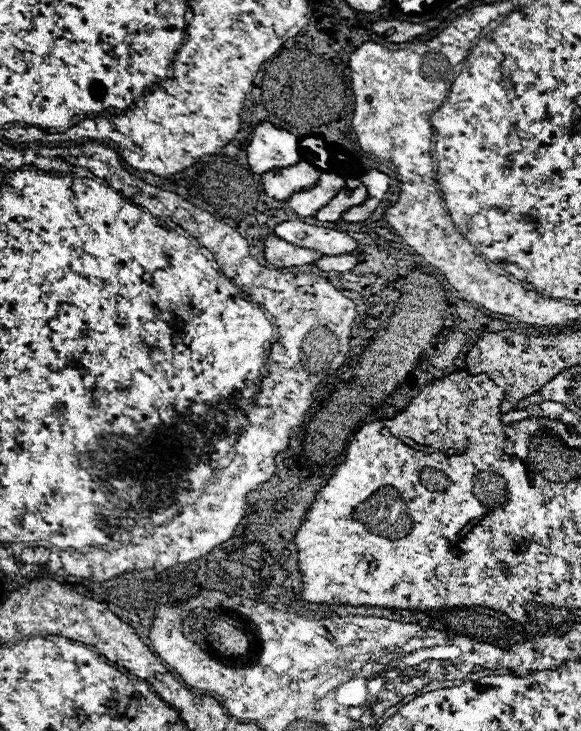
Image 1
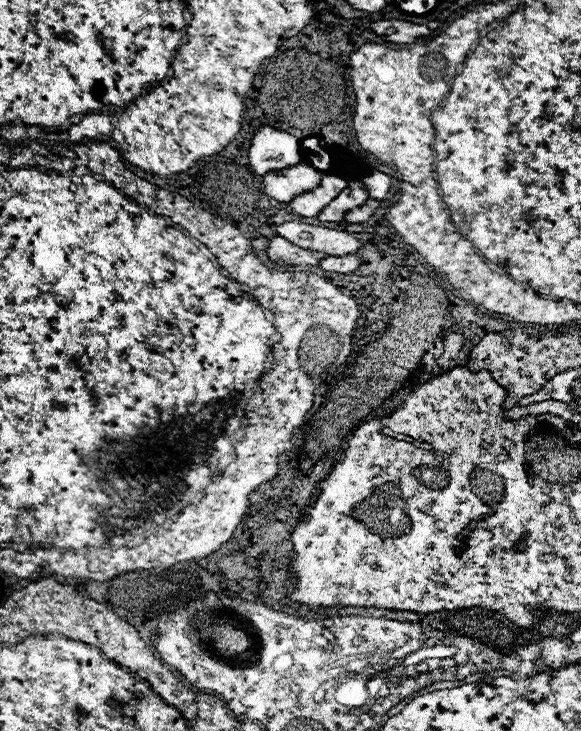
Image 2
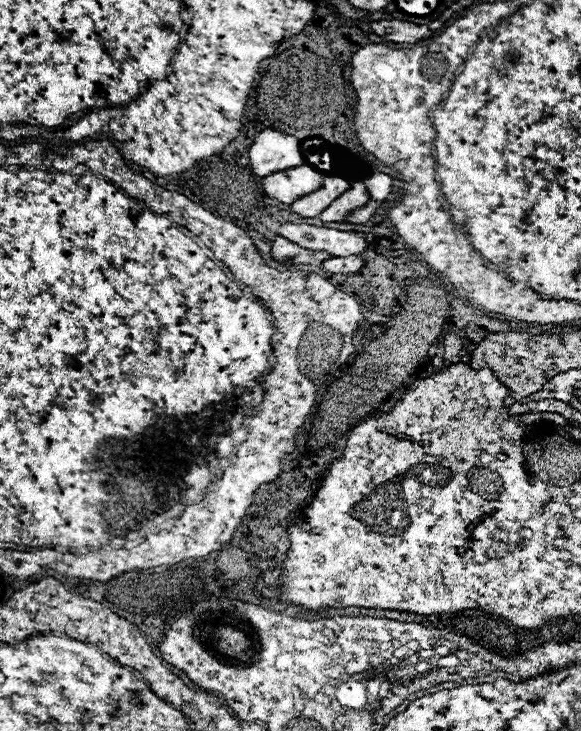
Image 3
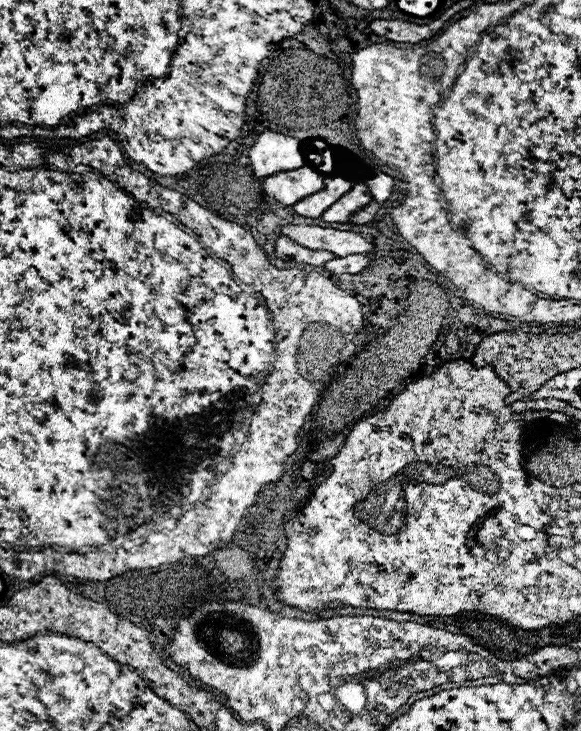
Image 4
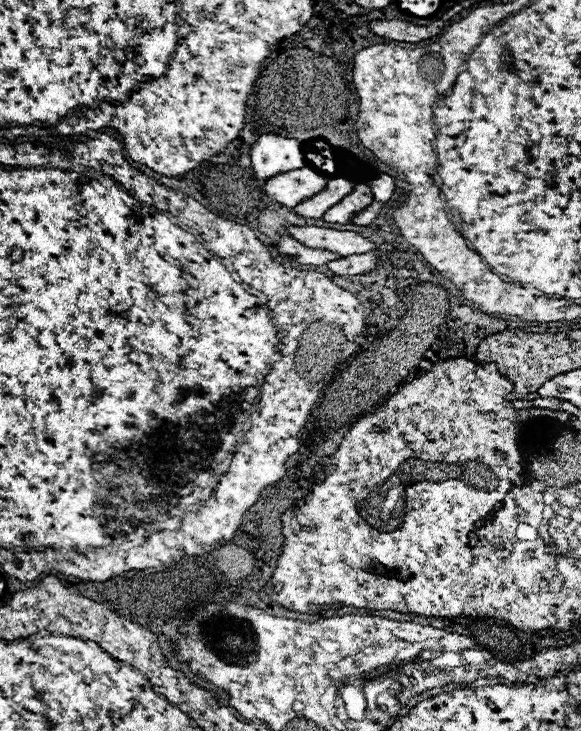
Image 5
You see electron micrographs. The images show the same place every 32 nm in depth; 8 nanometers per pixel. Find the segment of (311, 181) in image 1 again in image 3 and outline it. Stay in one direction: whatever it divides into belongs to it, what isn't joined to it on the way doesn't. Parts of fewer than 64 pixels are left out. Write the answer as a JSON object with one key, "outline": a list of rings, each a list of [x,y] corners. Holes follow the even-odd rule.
{"outline":[[[302,164],[298,168],[288,168],[264,176],[262,186],[268,196],[276,198],[278,202],[292,204],[294,198],[304,196],[306,192],[314,192],[314,188],[322,186],[322,172],[318,172],[310,164]]]}

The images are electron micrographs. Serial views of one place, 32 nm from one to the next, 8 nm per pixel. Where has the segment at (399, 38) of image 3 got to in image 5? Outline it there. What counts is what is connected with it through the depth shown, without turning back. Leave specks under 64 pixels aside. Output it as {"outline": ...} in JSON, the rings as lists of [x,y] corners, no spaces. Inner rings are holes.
{"outline":[[[374,20],[370,24],[370,30],[376,36],[384,36],[388,40],[398,40],[398,42],[422,42],[432,38],[430,26],[416,26],[404,20]]]}

